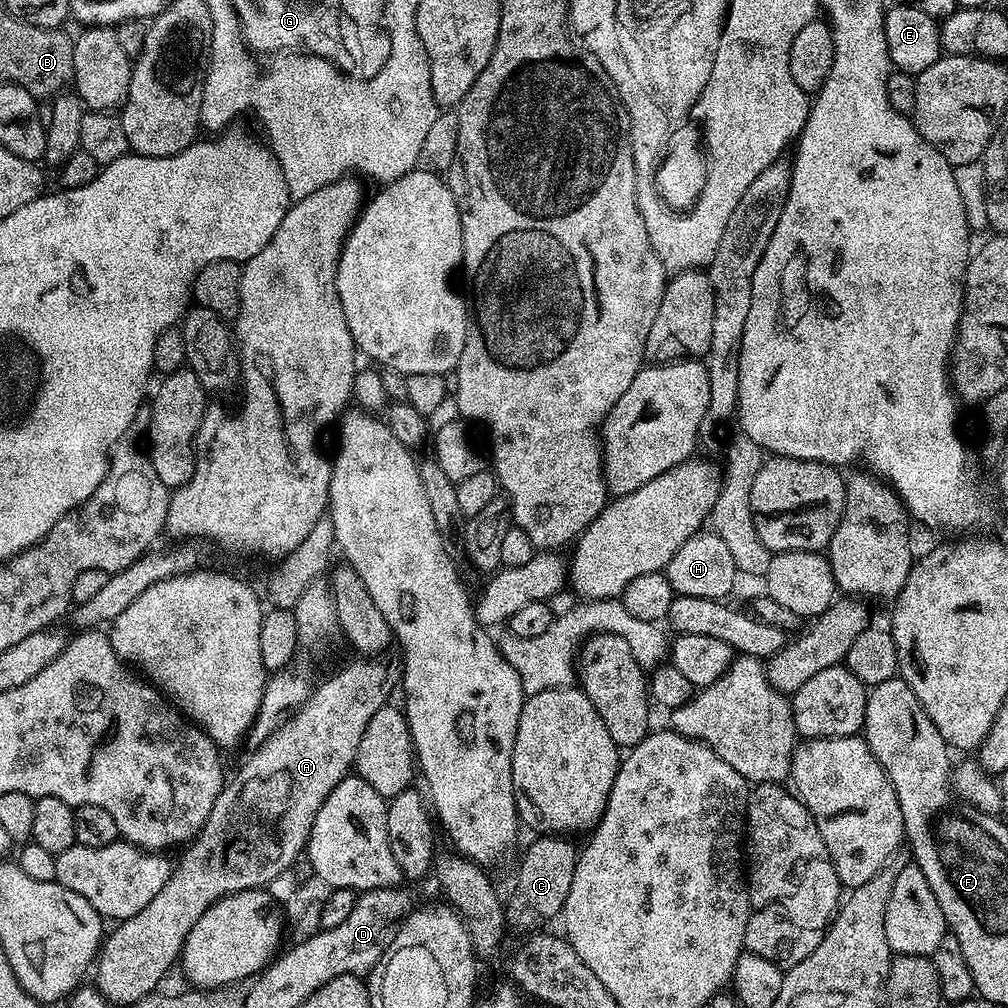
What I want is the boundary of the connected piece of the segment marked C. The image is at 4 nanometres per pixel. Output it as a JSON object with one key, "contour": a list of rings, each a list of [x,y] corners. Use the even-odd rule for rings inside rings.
{"contour":[[[543,834],[524,852],[512,893],[506,896],[504,919],[509,929],[517,928],[523,934],[532,934],[541,927],[547,916],[559,917],[564,910],[570,882],[574,882],[574,866],[578,855],[577,845],[572,845],[567,835]]]}

